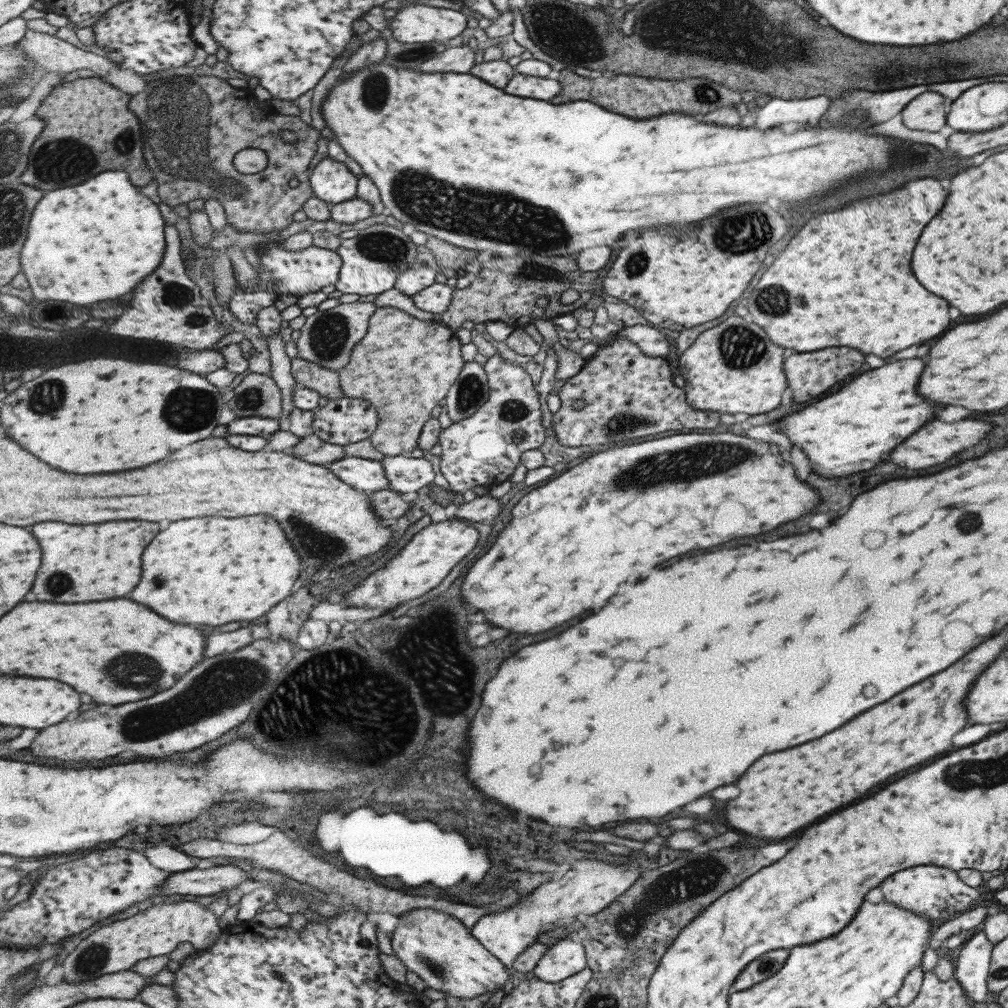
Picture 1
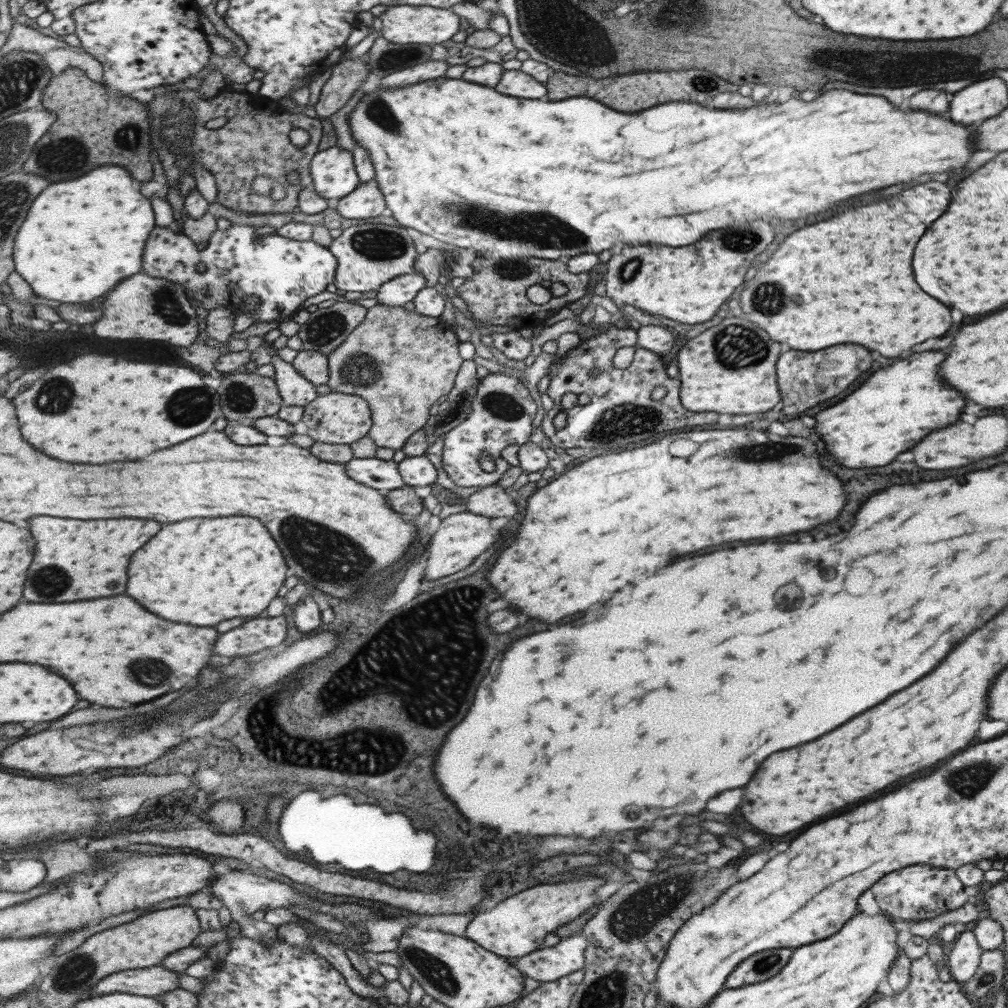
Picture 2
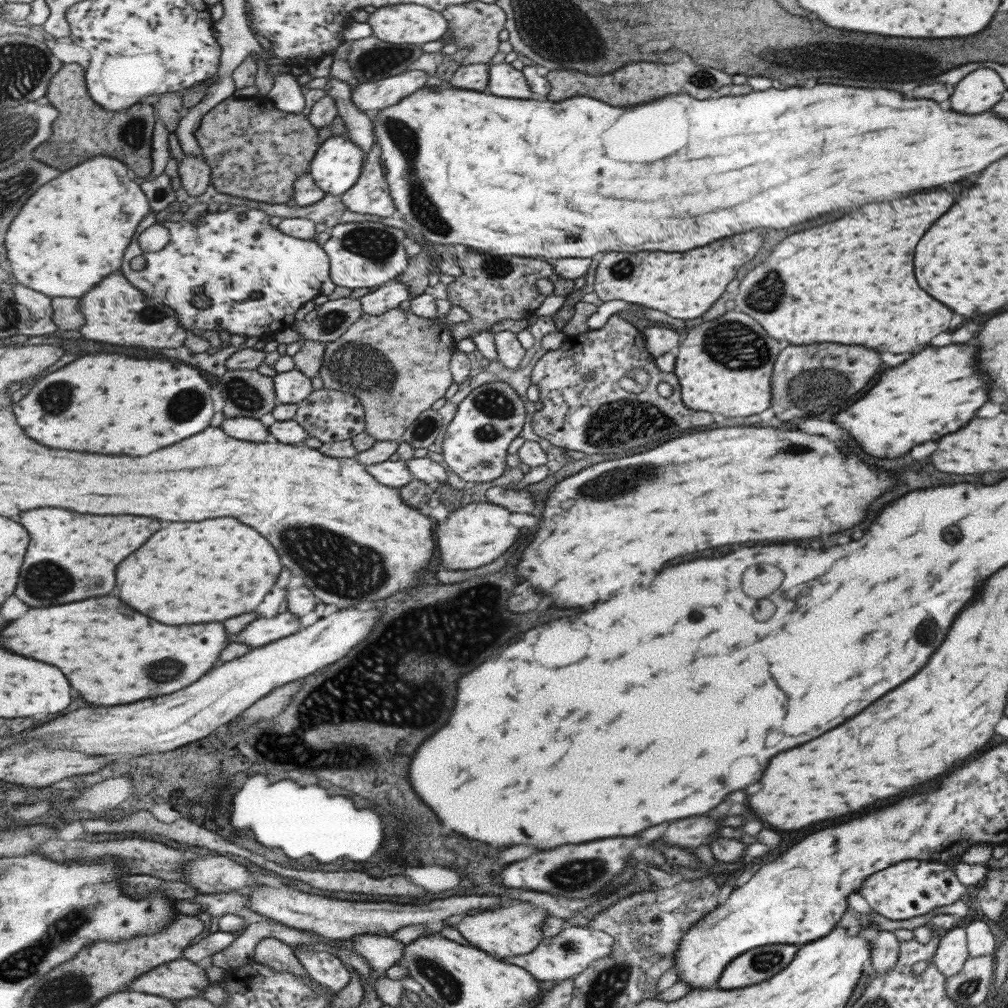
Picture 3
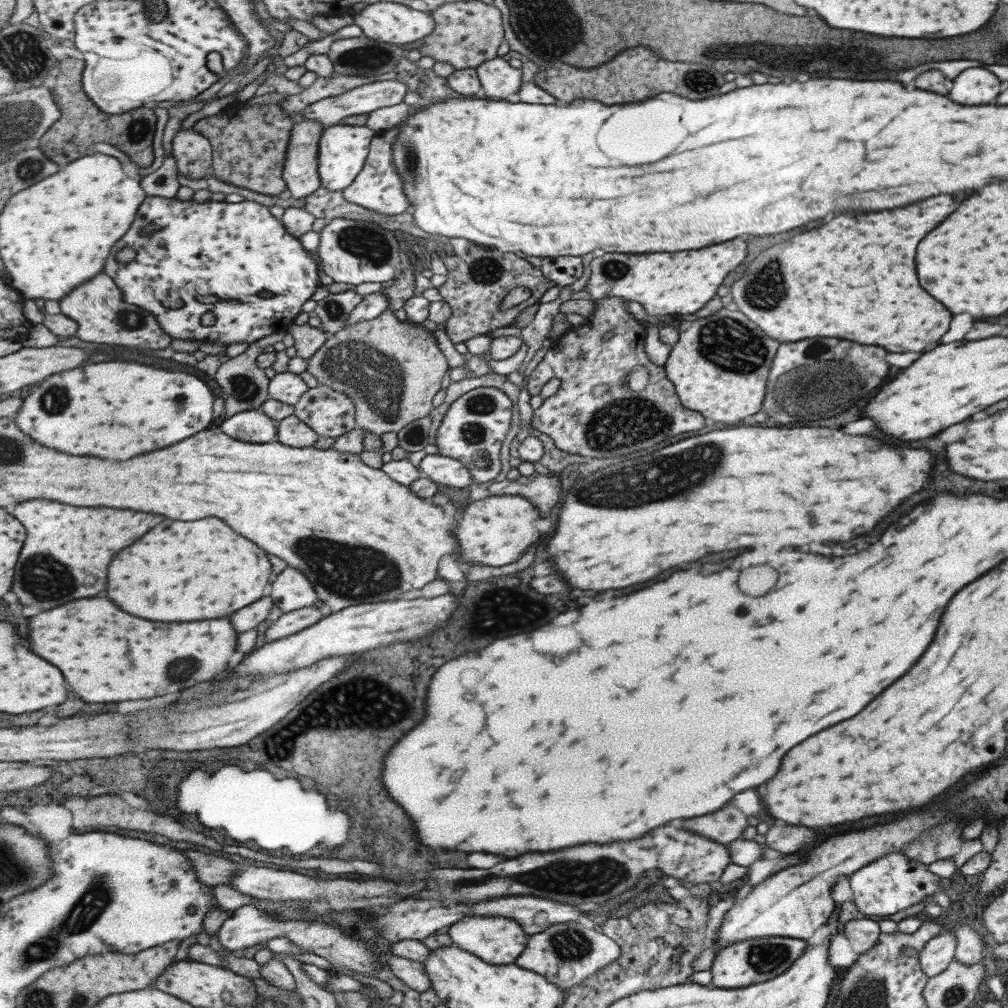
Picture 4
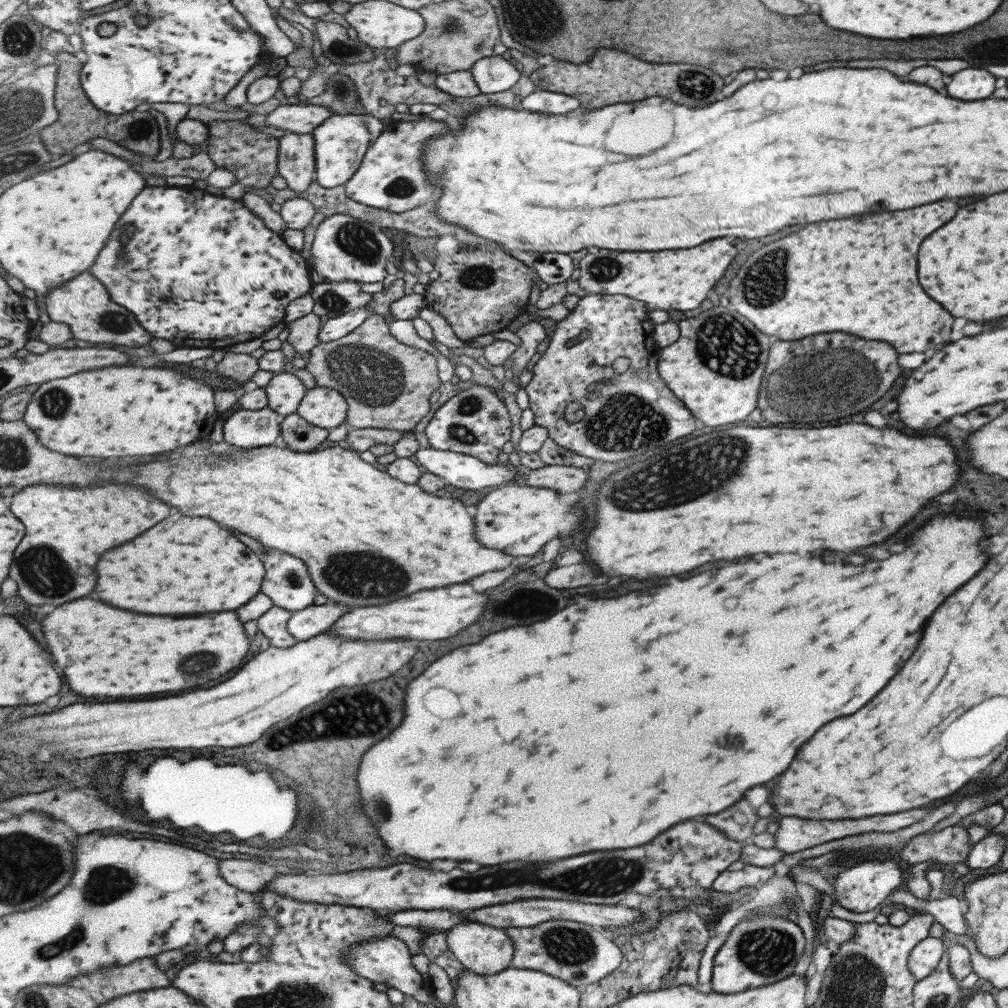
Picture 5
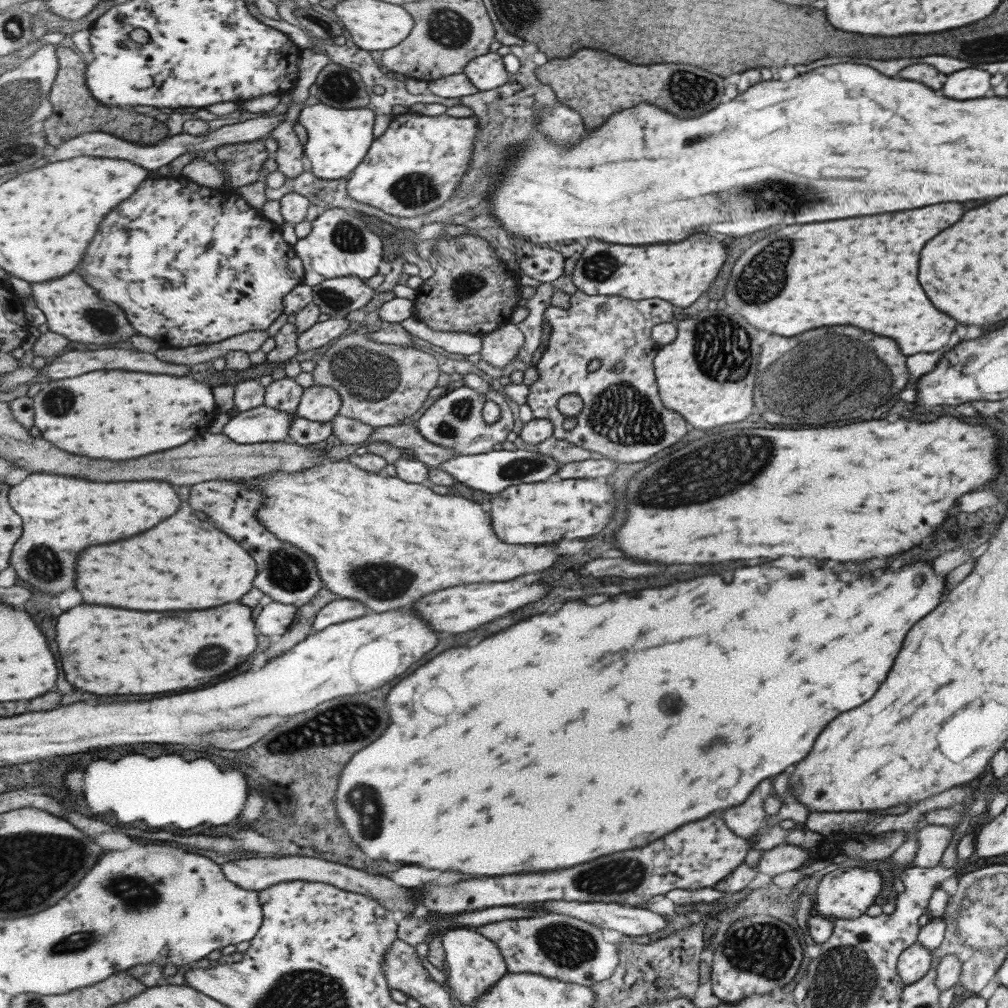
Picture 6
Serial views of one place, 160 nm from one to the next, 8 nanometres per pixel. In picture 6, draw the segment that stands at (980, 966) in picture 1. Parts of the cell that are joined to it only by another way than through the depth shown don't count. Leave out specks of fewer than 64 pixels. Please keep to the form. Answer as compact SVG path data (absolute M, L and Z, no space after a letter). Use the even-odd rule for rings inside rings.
M916 943L905 948L896 960L897 976L906 985L919 980L930 968L931 951Z

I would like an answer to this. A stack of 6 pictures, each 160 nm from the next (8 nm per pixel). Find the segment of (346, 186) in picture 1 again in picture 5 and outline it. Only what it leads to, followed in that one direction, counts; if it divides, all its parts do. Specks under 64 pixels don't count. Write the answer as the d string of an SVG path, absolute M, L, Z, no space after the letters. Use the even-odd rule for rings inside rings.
M368 112L358 114L336 114L330 116L312 133L315 139L316 181L325 188L346 185L366 158L370 146L383 134L387 126L380 118Z

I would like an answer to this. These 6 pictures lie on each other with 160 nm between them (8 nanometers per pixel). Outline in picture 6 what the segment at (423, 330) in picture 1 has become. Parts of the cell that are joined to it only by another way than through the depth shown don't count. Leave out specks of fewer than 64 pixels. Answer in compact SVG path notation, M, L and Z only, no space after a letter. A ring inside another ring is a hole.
M353 324L353 332L341 338L317 360L313 373L315 385L335 388L342 396L340 414L375 428L397 424L413 416L427 396L437 391L440 364L433 353L423 348L381 344L369 340L369 326Z

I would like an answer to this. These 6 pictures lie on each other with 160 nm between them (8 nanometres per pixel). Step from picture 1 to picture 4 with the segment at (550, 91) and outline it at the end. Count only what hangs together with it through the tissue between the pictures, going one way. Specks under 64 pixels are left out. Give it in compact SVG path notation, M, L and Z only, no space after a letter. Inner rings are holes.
M501 57L487 61L476 68L482 84L482 95L491 99L511 99L523 84L523 72L513 68Z

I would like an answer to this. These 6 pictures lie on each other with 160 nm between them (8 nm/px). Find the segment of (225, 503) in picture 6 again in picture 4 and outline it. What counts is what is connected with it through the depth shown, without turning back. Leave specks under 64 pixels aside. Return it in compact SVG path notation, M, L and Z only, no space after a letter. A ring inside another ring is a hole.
M288 565L275 579L273 600L284 613L312 607L317 602L318 592L312 580L300 568Z

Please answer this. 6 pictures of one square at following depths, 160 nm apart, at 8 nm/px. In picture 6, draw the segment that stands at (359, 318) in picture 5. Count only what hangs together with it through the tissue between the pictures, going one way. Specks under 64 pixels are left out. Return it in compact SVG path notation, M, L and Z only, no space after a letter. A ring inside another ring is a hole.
M331 317L325 322L319 322L298 337L297 347L299 347L300 354L325 346L327 342L339 338L347 328L352 328L352 326L353 323L346 317L339 319Z

